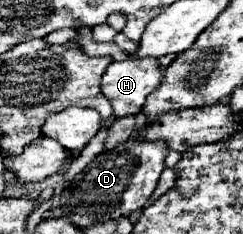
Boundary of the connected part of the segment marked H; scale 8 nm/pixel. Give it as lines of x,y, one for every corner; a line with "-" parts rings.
129,55
125,61
113,61
107,67
107,73
101,77
101,91
103,95
111,101
115,117
125,117
125,115
135,115
141,111
147,95
155,91
165,79
165,67
159,65
159,59
155,57
135,57

